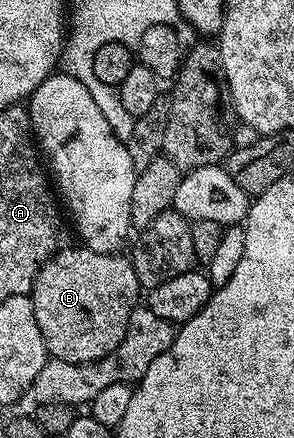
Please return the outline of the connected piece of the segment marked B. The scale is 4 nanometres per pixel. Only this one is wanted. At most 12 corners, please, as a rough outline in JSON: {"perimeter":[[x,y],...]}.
{"perimeter":[[58,248],[32,299],[50,358],[123,343],[143,293],[120,252]]}

